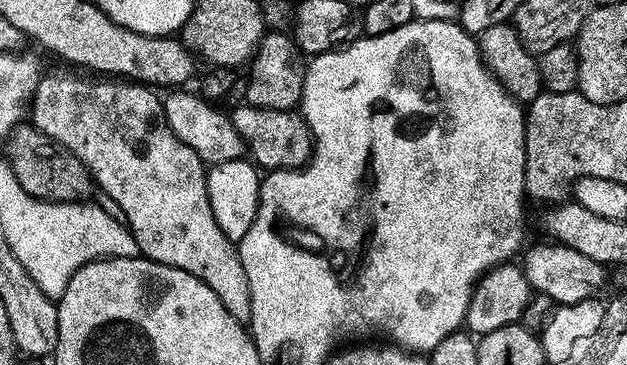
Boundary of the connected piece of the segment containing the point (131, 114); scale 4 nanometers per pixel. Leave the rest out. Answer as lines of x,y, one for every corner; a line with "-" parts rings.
68,74
39,79
30,99
31,121
84,161
95,185
116,201
143,257
198,276
214,288
234,320
251,323
246,268
242,268
237,243
231,242
214,220
205,163
171,131
161,95
151,85
104,81
108,82
87,82

